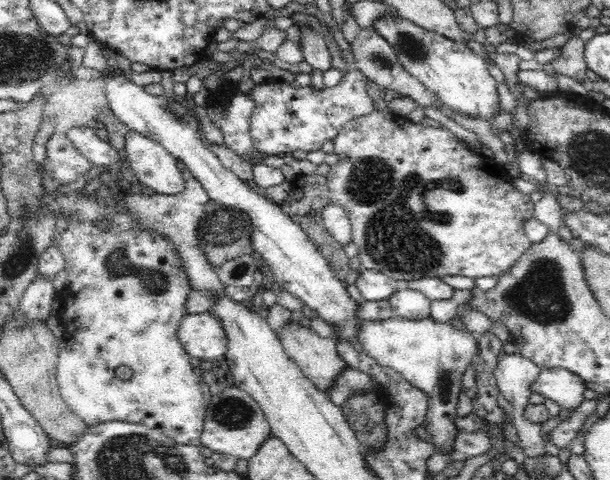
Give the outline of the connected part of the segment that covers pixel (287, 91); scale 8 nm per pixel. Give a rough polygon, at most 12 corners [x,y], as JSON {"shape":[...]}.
{"shape":[[348,68],[322,90],[256,85],[249,135],[268,156],[321,150],[376,112]]}

